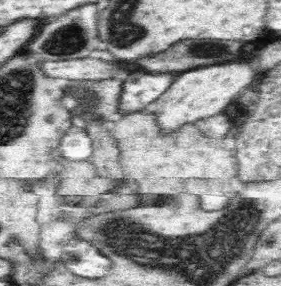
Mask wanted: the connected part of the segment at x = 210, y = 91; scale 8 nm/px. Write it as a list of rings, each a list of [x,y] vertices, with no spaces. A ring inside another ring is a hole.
[[[233,60],[231,64],[197,68],[174,78],[169,88],[146,109],[148,112],[153,112],[157,126],[161,128],[163,134],[173,134],[185,124],[195,124],[199,120],[224,112],[225,108],[237,100],[240,93],[252,84],[255,69],[249,60]]]

